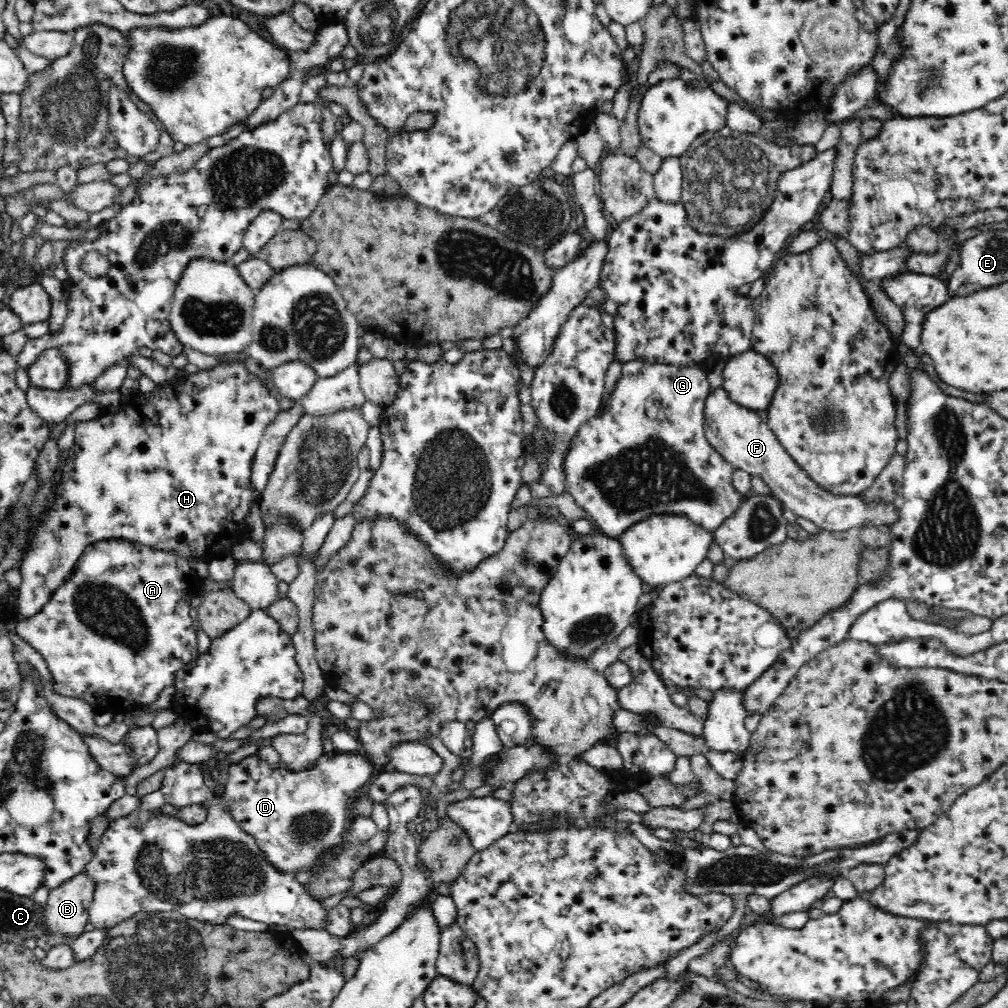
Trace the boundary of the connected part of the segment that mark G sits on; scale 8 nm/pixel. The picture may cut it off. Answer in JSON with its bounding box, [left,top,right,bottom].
[562,357,745,538]

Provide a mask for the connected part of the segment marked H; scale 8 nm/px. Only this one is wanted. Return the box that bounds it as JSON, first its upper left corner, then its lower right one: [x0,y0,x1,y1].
[17,364,281,618]

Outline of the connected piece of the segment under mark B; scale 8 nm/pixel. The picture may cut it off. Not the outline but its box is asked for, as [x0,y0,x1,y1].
[42,871,96,938]

